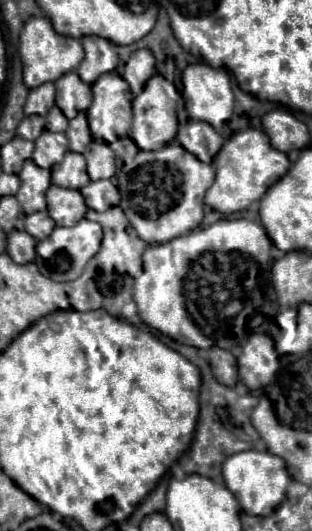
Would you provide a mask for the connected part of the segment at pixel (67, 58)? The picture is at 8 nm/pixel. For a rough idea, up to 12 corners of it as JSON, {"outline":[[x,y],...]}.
{"outline":[[31,18],[19,36],[23,82],[35,88],[75,70],[79,40]]}

